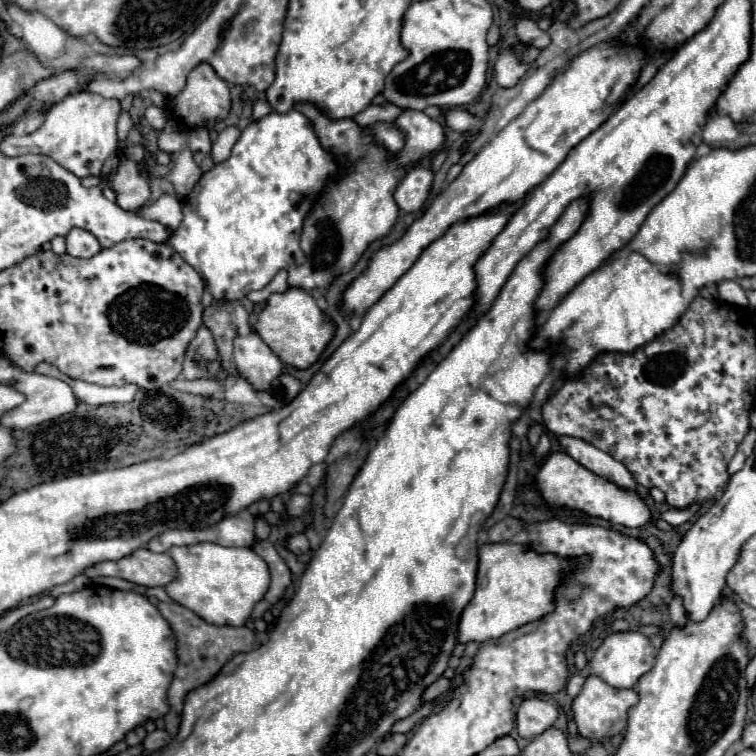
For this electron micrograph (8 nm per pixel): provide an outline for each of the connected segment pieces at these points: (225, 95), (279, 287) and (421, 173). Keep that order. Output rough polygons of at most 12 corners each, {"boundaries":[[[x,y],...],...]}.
{"boundaries":[[[209,64],[195,66],[169,104],[187,128],[223,120],[231,94]],[[279,270],[269,282],[269,292],[287,288],[287,272]],[[415,166],[397,186],[395,202],[405,212],[423,206],[433,172]]]}

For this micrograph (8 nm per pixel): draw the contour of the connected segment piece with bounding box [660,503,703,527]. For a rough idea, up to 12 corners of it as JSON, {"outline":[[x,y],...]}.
{"outline":[[703,503],[686,509],[671,508],[660,518],[678,527],[690,520]]}

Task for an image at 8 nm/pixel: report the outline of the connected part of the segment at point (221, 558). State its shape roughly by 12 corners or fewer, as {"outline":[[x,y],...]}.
{"outline":[[173,546],[165,592],[215,626],[243,626],[269,586],[251,548]]}

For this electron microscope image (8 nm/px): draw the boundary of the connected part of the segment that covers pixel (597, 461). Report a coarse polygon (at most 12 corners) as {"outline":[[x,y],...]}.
{"outline":[[559,438],[563,450],[593,474],[637,492],[625,464],[585,440]]}

